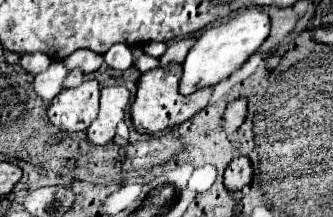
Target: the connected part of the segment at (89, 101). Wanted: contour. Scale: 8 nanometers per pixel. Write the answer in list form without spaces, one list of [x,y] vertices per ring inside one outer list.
[[[87,80],[77,88],[61,90],[47,106],[49,120],[65,132],[87,130],[99,110],[99,82]]]

